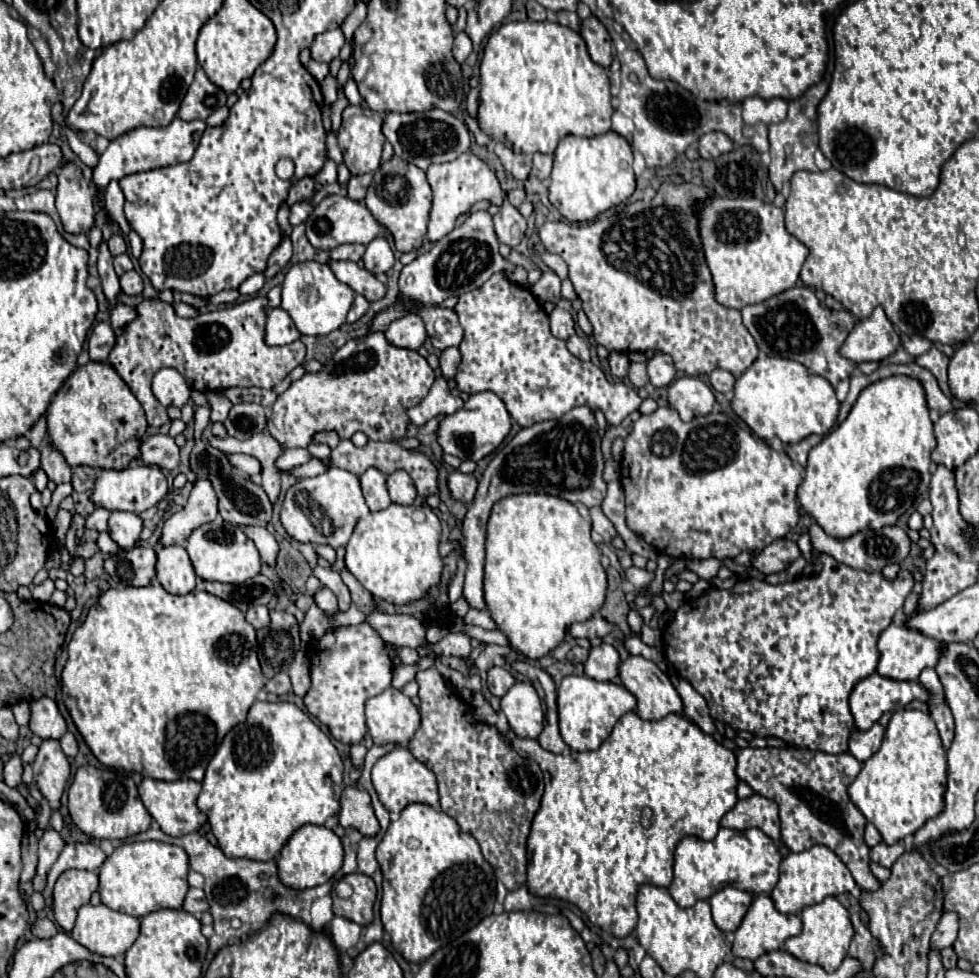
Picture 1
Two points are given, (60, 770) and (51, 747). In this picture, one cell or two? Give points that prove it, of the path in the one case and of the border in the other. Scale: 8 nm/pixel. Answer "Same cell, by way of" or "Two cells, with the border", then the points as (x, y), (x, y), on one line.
Same cell, by way of (55, 760)

